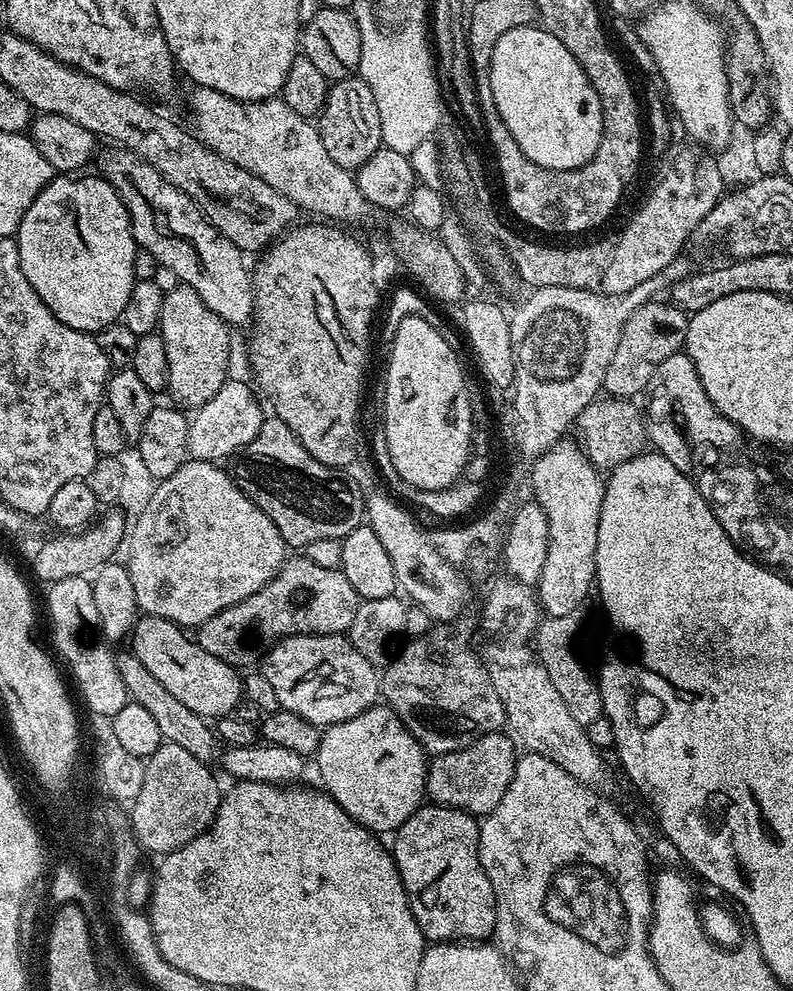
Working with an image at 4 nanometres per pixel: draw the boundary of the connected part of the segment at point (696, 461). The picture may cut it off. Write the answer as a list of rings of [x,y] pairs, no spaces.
[[[687,351],[670,354],[658,366],[652,376],[651,392],[646,407],[648,439],[651,447],[674,462],[680,472],[688,474],[691,468],[703,470],[715,465],[721,459],[720,452],[736,452],[746,443],[744,431],[710,402],[710,394],[706,394],[706,386],[702,386],[702,378],[698,378],[698,370]]]

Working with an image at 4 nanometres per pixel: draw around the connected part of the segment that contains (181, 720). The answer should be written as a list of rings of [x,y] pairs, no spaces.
[[[117,651],[115,658],[118,674],[122,674],[122,682],[128,691],[129,701],[142,706],[153,716],[158,730],[162,730],[165,742],[182,746],[182,750],[194,754],[194,758],[198,758],[203,764],[211,765],[212,759],[215,761],[222,752],[222,744],[213,725],[205,717],[194,714],[194,710],[187,708],[183,702],[178,702],[178,698],[174,698],[174,694],[170,694],[170,690],[166,690],[166,686],[162,686],[162,682],[158,682],[158,678],[154,678],[154,674],[150,674],[150,670],[146,670],[146,666],[142,666],[136,656],[124,652]]]

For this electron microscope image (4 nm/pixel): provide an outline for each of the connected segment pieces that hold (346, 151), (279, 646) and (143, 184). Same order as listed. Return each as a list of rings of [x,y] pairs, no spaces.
[[[356,76],[335,81],[328,89],[328,97],[318,117],[318,127],[322,146],[326,146],[326,154],[330,154],[330,158],[334,158],[338,166],[349,170],[362,167],[382,147],[382,122],[378,118],[378,102],[374,102],[374,94],[368,81]]]
[[[347,635],[334,636],[286,636],[276,641],[262,657],[262,671],[278,697],[281,709],[293,712],[306,722],[321,726],[346,722],[362,714],[377,703],[380,691],[380,676],[377,665],[372,664],[348,641]]]
[[[120,148],[112,151],[114,152],[108,152],[103,156],[100,172],[104,179],[118,190],[119,197],[127,208],[131,218],[132,237],[135,238],[137,247],[149,250],[157,265],[170,268],[178,280],[194,289],[206,302],[206,306],[222,317],[226,324],[233,327],[247,325],[253,314],[253,294],[250,270],[244,262],[246,258],[240,248],[234,246],[205,218],[204,212],[188,195],[183,194],[176,186],[170,186],[152,166],[142,162],[131,152]]]

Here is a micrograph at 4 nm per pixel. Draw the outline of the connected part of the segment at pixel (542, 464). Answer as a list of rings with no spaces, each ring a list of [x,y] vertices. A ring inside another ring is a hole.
[[[563,438],[552,448],[546,449],[546,451],[531,461],[532,466],[532,484],[530,480],[530,492],[533,492],[535,503],[542,506],[542,510],[546,514],[546,522],[550,526],[550,538],[548,539],[548,549],[546,550],[546,563],[543,564],[542,570],[540,571],[540,578],[538,581],[538,599],[541,609],[548,616],[570,616],[577,611],[576,607],[587,598],[588,592],[593,591],[594,581],[596,578],[596,551],[598,550],[598,522],[600,521],[600,515],[602,514],[602,502],[604,501],[604,486],[606,483],[605,477],[602,475],[601,469],[595,468],[594,465],[588,461],[588,456],[585,454],[583,448],[580,447],[579,443],[573,442],[572,444],[568,441],[568,438]]]

